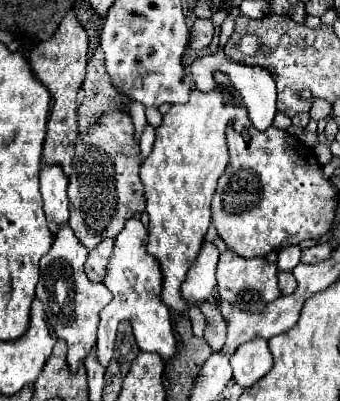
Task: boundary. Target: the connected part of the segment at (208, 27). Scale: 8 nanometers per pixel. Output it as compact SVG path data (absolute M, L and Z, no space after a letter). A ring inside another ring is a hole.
M197 18L193 28L191 28L191 42L189 46L199 50L199 48L205 48L209 46L213 38L213 22L211 20L205 20L205 18Z

